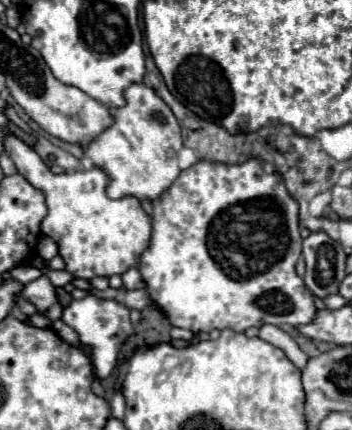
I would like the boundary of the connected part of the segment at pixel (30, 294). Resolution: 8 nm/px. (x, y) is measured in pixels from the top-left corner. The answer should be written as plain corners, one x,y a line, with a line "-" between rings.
43,275
43,277
39,277
35,281
29,281
27,285
23,285
21,299
33,303
39,315
45,315
49,311
49,307
57,301
57,289
49,281
49,277

